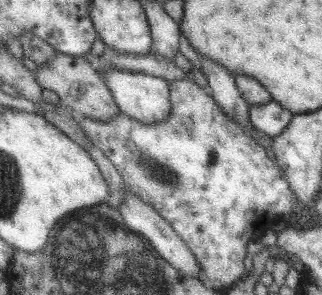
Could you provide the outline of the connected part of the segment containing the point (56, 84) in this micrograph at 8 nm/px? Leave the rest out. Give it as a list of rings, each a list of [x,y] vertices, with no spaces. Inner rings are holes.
[[[57,51],[54,59],[48,64],[39,66],[37,78],[42,87],[55,91],[61,97],[61,102],[64,105],[72,108],[82,117],[112,121],[118,115],[122,115],[123,110],[120,108],[104,73],[94,68],[85,56],[72,56]]]

